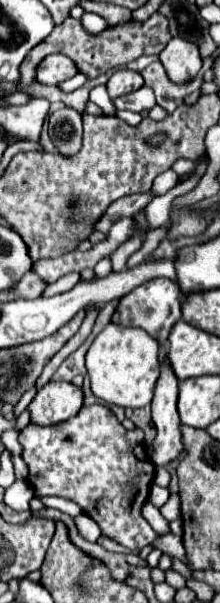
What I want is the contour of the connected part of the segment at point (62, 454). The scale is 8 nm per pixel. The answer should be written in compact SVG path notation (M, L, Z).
M94 404L94 406L84 406L74 418L64 420L62 424L54 424L54 426L28 424L20 432L18 440L24 446L24 454L30 458L24 462L30 468L28 482L36 494L40 494L40 496L50 494L50 496L62 496L62 498L74 500L76 504L80 504L84 508L84 512L90 518L94 518L98 522L98 526L102 528L102 534L114 538L116 542L120 542L122 546L126 546L130 550L136 550L136 548L140 550L146 544L154 544L162 552L186 562L182 538L180 536L158 536L150 528L150 524L140 516L142 504L148 498L148 490L150 490L150 484L154 480L154 470L156 470L152 460L148 458L146 450L142 448L142 444L144 444L142 430L136 428L136 430L126 432L124 426L118 422L116 414L108 406Z

